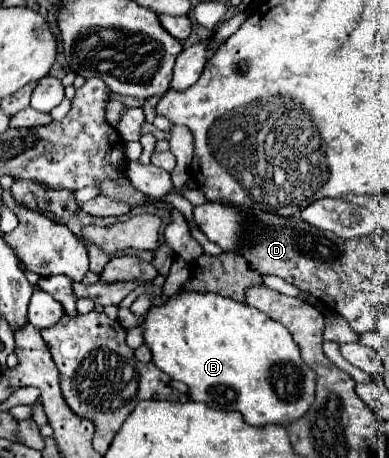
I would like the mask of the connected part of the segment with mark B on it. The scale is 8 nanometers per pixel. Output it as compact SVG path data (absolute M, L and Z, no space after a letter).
M178 291L168 303L156 305L146 313L144 341L152 351L156 367L188 385L192 401L208 403L214 409L240 411L254 427L290 425L302 419L316 399L316 373L302 361L298 343L292 339L290 331L266 313L246 303L236 303L230 297Z

